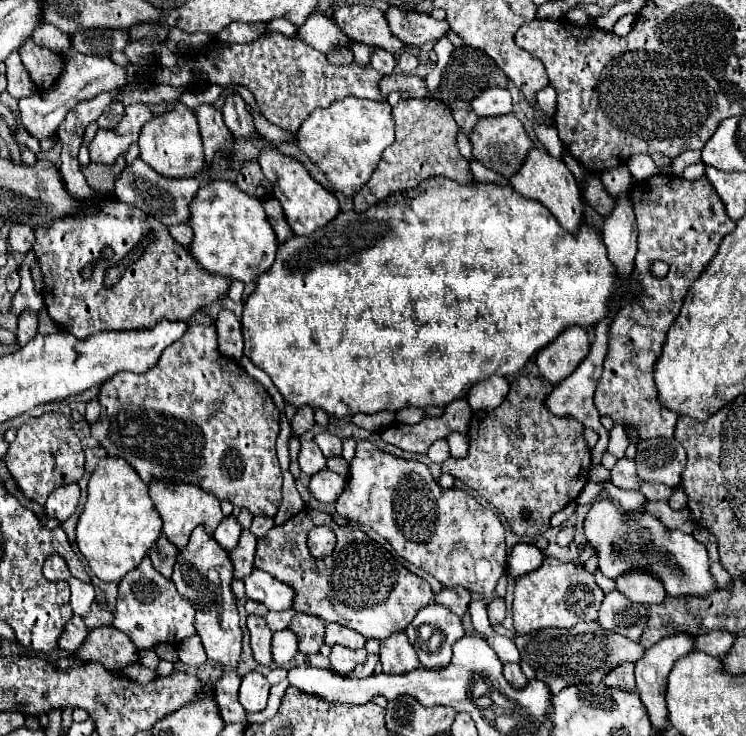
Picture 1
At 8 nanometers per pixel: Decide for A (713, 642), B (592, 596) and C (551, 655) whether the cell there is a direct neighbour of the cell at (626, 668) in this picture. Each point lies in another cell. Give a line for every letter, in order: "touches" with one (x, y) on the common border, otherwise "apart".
A: apart
B: apart
C: touches (617, 665)

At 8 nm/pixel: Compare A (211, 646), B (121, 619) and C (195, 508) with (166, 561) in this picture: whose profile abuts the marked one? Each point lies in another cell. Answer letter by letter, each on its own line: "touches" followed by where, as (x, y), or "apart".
A: touches (173, 564)
B: touches (156, 568)
C: touches (170, 541)

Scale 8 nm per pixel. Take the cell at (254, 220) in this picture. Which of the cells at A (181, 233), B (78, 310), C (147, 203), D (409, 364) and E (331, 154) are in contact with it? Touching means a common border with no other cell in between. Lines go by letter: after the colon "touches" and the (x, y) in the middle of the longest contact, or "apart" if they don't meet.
A: touches (192, 234)
B: touches (205, 269)
C: touches (192, 202)
D: touches (271, 264)
E: apart

